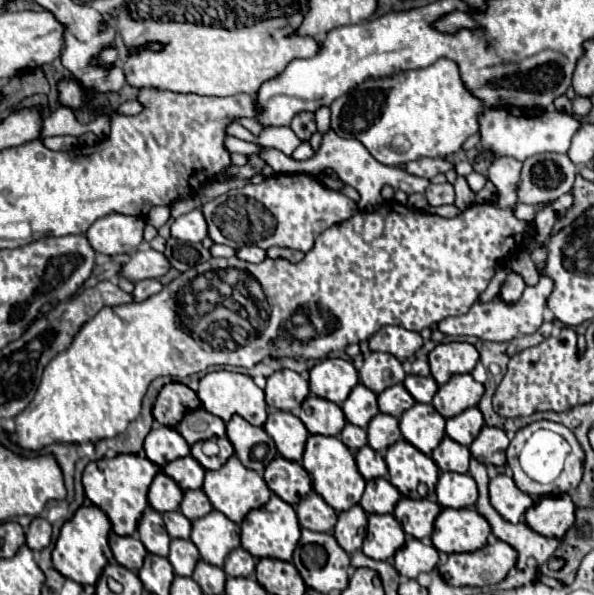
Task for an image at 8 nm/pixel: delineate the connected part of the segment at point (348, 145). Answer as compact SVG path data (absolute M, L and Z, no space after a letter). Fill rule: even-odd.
M328 129L324 135L322 135L322 143L320 143L320 149L314 153L314 157L306 159L306 161L296 161L292 157L286 157L282 151L278 149L268 149L264 147L260 157L274 169L274 173L282 173L282 175L296 175L296 173L306 173L306 175L318 175L322 173L324 169L334 169L336 175L346 183L346 185L352 185L358 193L360 193L360 203L358 203L358 209L360 211L374 211L380 203L380 189L382 185L390 185L394 189L402 189L404 193L424 193L424 189L430 185L428 179L422 179L422 177L416 177L416 175L410 175L398 167L388 167L388 165L382 165L378 163L362 143L358 143L356 139L342 139L334 133L334 129Z

